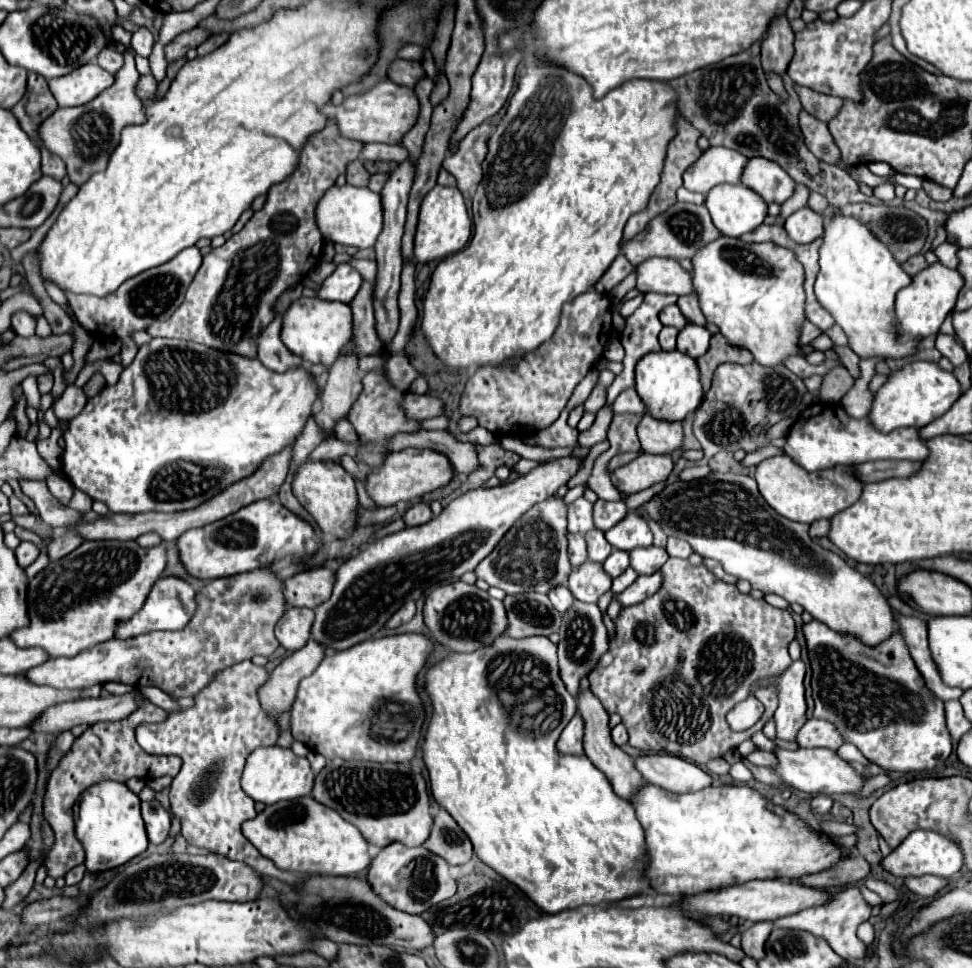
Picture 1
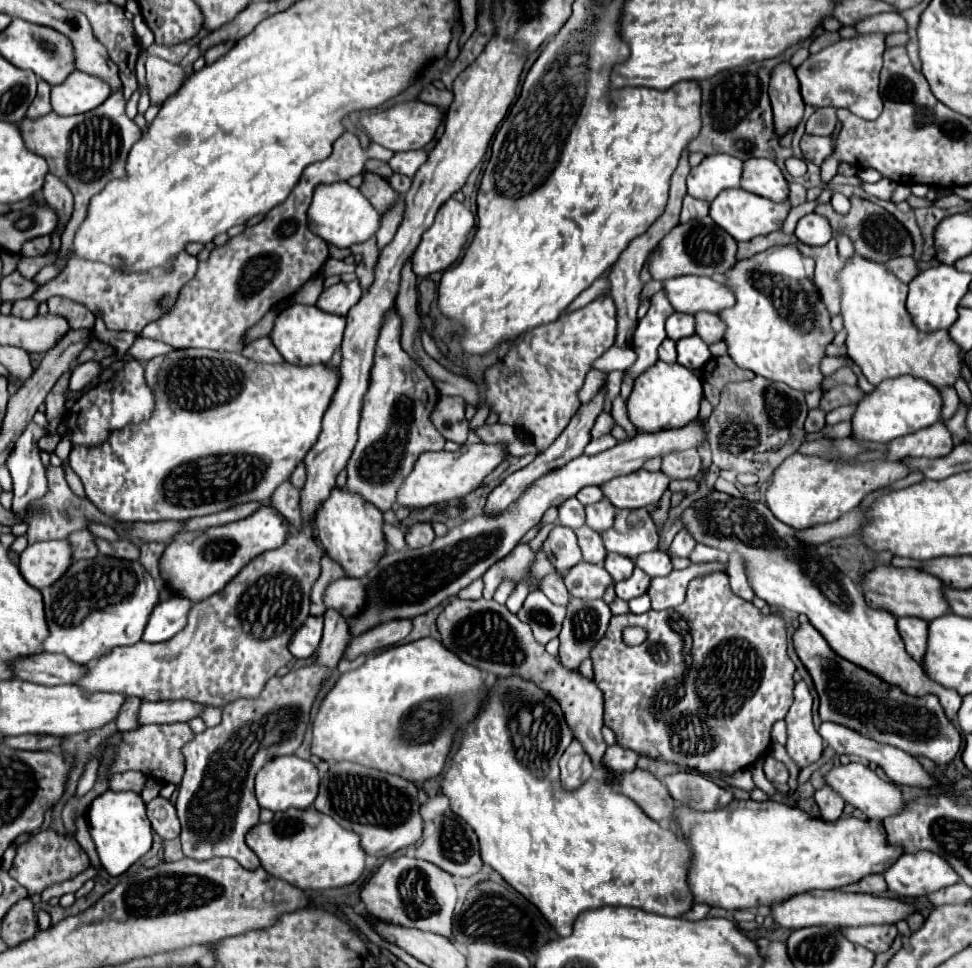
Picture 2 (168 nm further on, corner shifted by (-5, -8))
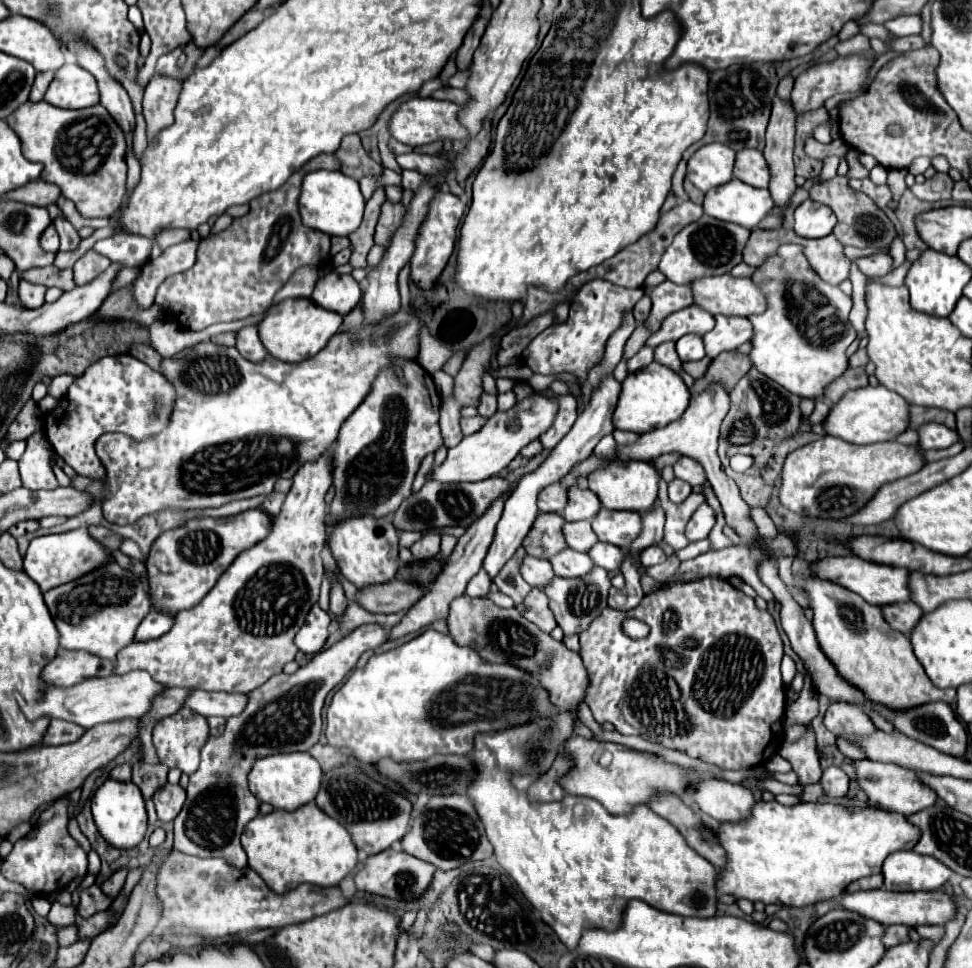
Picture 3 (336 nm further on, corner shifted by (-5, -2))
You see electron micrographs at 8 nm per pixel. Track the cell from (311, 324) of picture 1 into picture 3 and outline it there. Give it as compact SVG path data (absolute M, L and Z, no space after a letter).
M287 298L277 304L273 304L263 320L257 324L259 328L259 338L265 344L265 350L281 360L281 362L301 362L305 358L315 356L319 350L325 348L329 338L339 330L343 318L337 312L329 312L321 306L317 306L309 298Z

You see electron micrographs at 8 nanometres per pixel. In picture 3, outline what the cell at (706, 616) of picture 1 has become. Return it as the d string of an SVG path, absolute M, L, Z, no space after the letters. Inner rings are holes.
M707 576L707 578L697 578L697 580L689 580L689 582L671 582L667 586L661 586L659 590L643 596L643 600L639 602L637 608L633 610L613 610L613 608L605 608L599 618L595 618L595 622L591 622L591 626L587 630L583 630L579 634L581 638L581 658L583 664L587 668L587 676L589 676L589 686L585 690L585 702L589 704L589 708L593 710L593 716L599 724L603 722L611 722L621 734L635 734L635 736L643 736L651 742L659 742L665 748L673 748L679 752L685 752L691 758L699 758L703 762L715 764L723 770L739 770L739 768L755 768L761 766L767 758L771 758L781 742L783 742L783 724L781 724L781 716L785 712L785 684L781 680L781 658L783 658L783 640L777 632L775 620L767 610L759 610L755 606L755 600L745 596L741 590L737 590L735 586L731 586L729 580L723 578L715 578L715 576ZM627 618L637 618L641 622L645 622L651 632L643 638L643 640L631 640L629 636L625 636L621 630L623 622Z

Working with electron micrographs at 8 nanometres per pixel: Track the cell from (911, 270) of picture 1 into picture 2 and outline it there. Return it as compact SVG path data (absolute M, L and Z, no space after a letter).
M895 258L887 262L887 268L905 284L909 284L917 274L919 274L919 266L915 258Z

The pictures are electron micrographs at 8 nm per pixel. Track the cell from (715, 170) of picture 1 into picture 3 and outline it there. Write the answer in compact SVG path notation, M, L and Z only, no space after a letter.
M705 144L687 162L687 178L701 190L707 192L733 178L735 152L727 146Z

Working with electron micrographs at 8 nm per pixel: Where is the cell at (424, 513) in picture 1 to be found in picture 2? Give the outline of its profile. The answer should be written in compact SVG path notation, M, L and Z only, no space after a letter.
M417 522L413 524L407 532L405 532L405 540L407 540L407 546L409 548L421 548L421 546L427 546L431 544L435 538L435 532L431 528L429 522Z

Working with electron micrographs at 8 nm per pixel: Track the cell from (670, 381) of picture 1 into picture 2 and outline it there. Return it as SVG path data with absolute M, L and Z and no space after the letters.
M659 360L657 364L647 368L641 376L635 378L633 392L627 400L627 412L629 420L635 424L637 430L659 432L667 428L683 428L697 418L701 398L703 398L703 386L693 370L683 368L677 362L667 364Z

